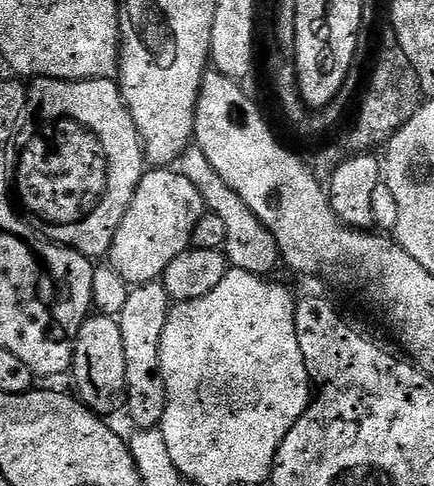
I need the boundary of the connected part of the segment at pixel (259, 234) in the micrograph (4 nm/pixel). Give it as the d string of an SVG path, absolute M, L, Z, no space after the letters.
M194 152L193 158L185 157L180 160L179 171L201 192L204 206L210 213L217 214L224 220L226 243L224 253L228 264L234 269L249 271L259 276L268 276L275 265L278 266L280 256L276 240L272 233L265 228L260 220L252 213L244 200L233 192L230 186L217 174L203 153Z

